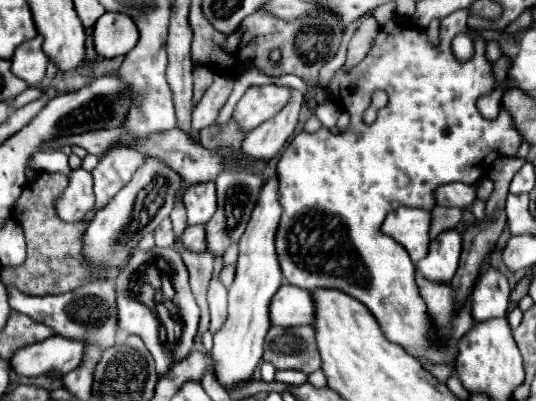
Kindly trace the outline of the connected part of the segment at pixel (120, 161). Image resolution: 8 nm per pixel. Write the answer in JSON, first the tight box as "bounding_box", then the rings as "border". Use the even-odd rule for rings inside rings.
{"bounding_box":[85,146,143,220],"border":[[[127,146],[111,148],[105,156],[101,156],[97,168],[91,172],[95,180],[97,206],[85,216],[85,220],[91,220],[93,214],[103,208],[131,180],[133,172],[143,164],[143,158],[143,154],[137,154]]]}

